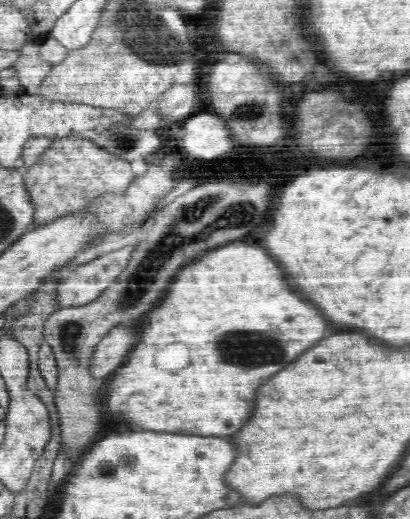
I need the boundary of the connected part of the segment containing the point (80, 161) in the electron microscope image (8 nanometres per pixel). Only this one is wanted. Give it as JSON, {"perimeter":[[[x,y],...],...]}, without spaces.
{"perimeter":[[[54,138],[54,147],[39,163],[24,168],[24,177],[31,198],[37,204],[35,223],[30,229],[52,220],[65,212],[82,208],[87,200],[102,191],[121,191],[135,177],[130,163],[109,155],[94,143],[83,138]]]}

